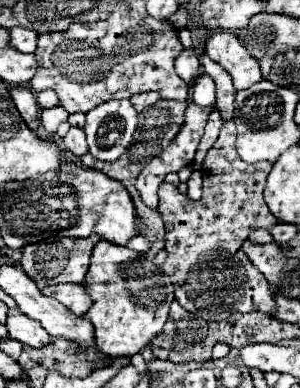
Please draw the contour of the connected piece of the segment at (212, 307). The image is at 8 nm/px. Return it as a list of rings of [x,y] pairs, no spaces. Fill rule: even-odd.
[[[232,121],[224,123],[220,129],[220,137],[214,143],[214,147],[208,151],[206,161],[204,161],[204,195],[200,201],[188,199],[186,194],[182,194],[177,187],[172,187],[170,183],[162,183],[158,195],[160,195],[160,205],[158,211],[164,221],[166,229],[166,261],[162,265],[164,275],[170,277],[172,283],[182,283],[182,279],[192,279],[174,285],[176,289],[176,301],[196,317],[204,321],[222,321],[230,313],[250,313],[250,311],[262,311],[268,315],[276,313],[276,303],[274,303],[274,291],[268,285],[266,277],[258,273],[256,267],[240,267],[240,265],[250,265],[248,257],[242,255],[242,243],[248,239],[250,231],[254,229],[272,229],[278,221],[270,213],[270,209],[264,203],[263,191],[266,179],[272,165],[268,161],[260,161],[254,165],[248,165],[240,159],[234,147],[236,141],[236,125]]]

